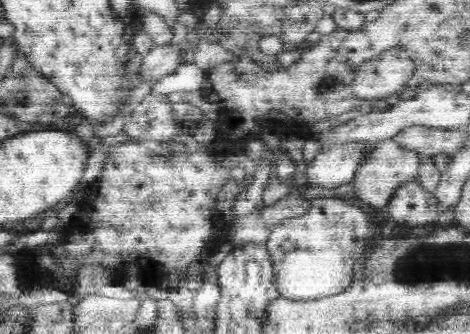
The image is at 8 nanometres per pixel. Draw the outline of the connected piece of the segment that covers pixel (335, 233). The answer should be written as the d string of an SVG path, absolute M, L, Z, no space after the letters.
M316 197L302 215L284 219L271 229L264 244L273 265L275 286L284 299L318 300L340 295L352 287L356 275L353 267L362 260L366 239L376 235L368 210L352 198Z

